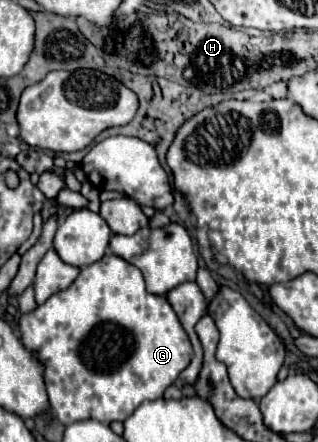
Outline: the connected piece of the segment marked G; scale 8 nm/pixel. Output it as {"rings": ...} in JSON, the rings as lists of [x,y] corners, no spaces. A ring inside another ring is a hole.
{"rings":[[[105,254],[99,262],[81,268],[69,290],[57,292],[33,312],[21,314],[19,330],[23,346],[31,348],[45,364],[49,404],[65,426],[87,418],[105,424],[125,422],[141,402],[161,398],[193,358],[191,342],[167,298],[149,294],[141,270],[115,254]]]}

